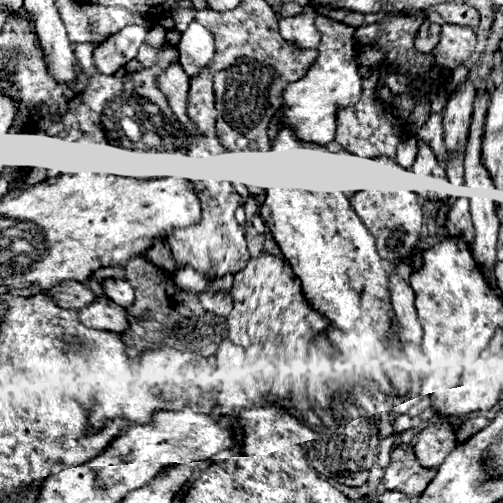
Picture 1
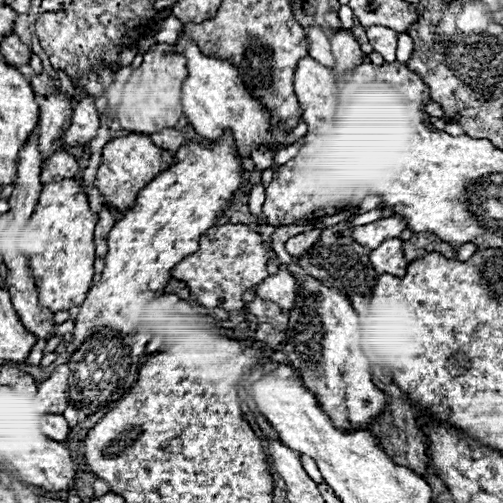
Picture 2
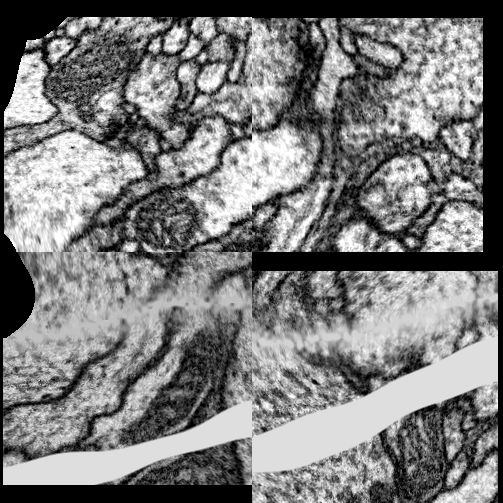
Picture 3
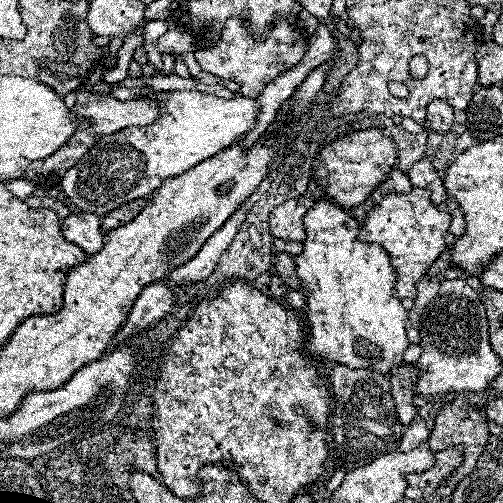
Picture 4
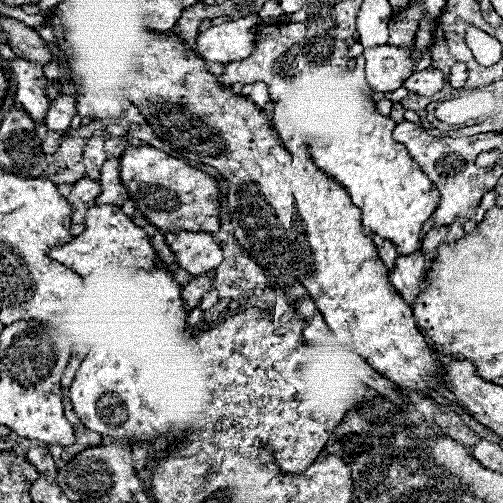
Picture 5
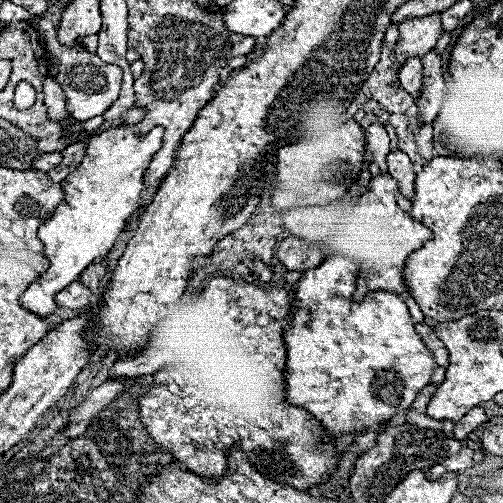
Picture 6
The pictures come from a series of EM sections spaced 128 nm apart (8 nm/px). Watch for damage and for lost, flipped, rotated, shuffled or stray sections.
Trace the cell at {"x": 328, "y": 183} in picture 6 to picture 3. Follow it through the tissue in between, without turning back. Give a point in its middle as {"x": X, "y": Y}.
{"x": 397, "y": 195}

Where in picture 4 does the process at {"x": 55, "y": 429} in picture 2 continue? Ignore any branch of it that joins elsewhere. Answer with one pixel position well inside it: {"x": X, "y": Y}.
{"x": 416, "y": 434}

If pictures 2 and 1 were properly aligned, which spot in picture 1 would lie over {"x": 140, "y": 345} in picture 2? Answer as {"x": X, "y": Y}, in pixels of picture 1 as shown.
{"x": 330, "y": 409}

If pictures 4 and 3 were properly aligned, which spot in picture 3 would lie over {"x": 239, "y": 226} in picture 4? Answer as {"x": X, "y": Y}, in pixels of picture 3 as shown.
{"x": 283, "y": 281}

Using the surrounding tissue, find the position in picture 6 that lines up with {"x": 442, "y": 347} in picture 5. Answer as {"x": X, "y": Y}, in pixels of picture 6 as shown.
{"x": 48, "y": 349}

